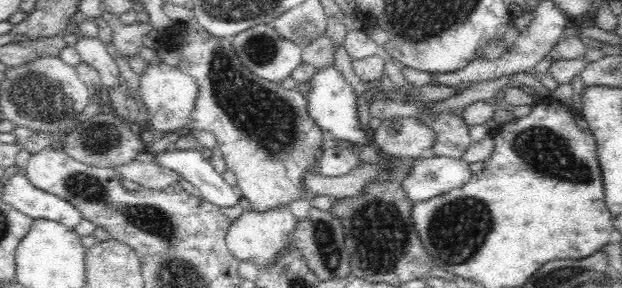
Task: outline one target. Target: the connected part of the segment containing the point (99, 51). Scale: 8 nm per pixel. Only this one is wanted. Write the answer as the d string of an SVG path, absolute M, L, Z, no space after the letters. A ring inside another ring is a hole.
M82 36L78 38L74 48L81 56L81 61L99 71L103 85L111 88L117 87L122 82L118 66L109 56L105 44L99 41L99 36Z

